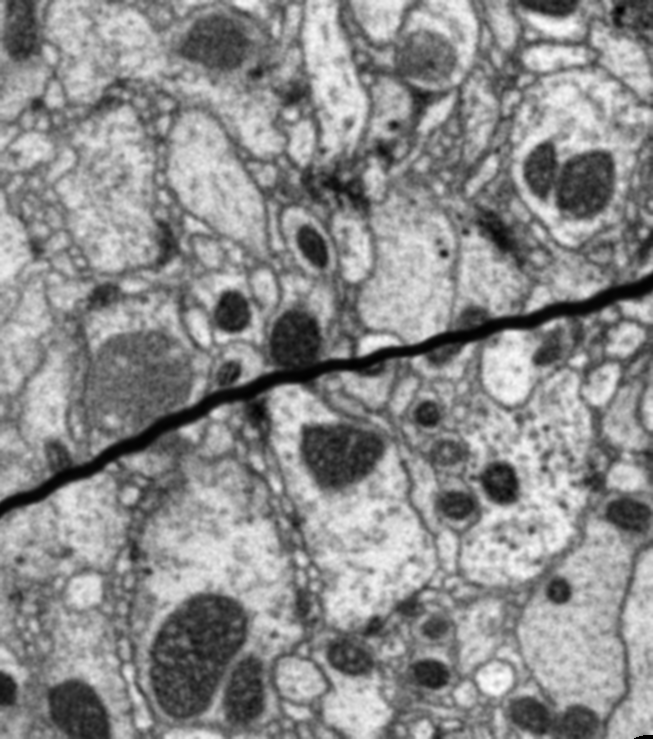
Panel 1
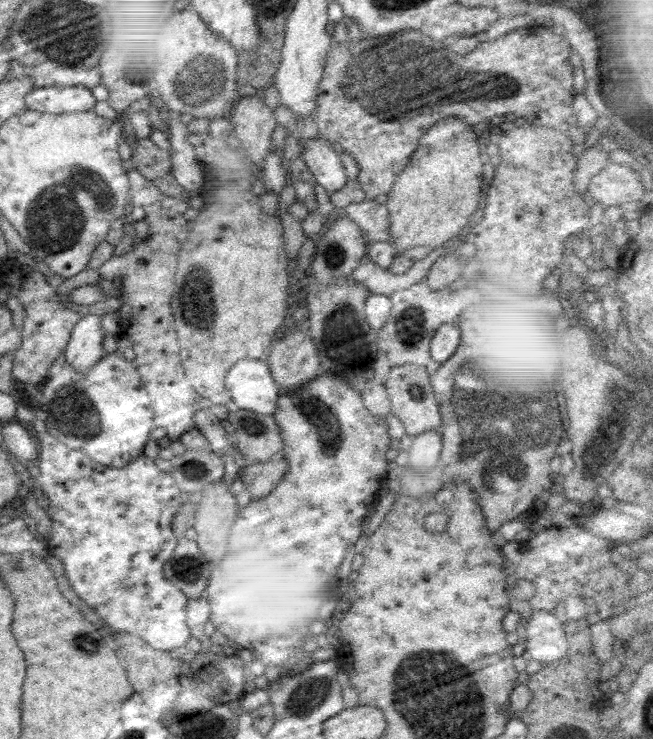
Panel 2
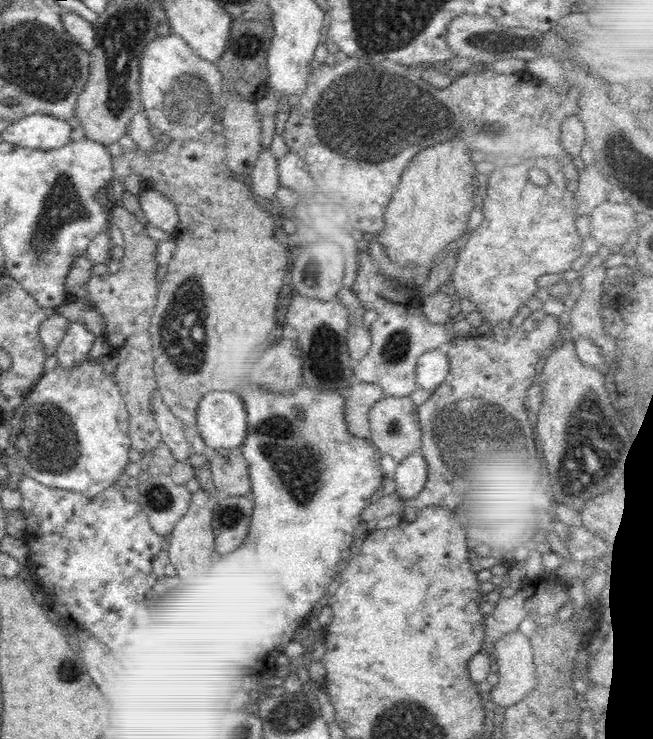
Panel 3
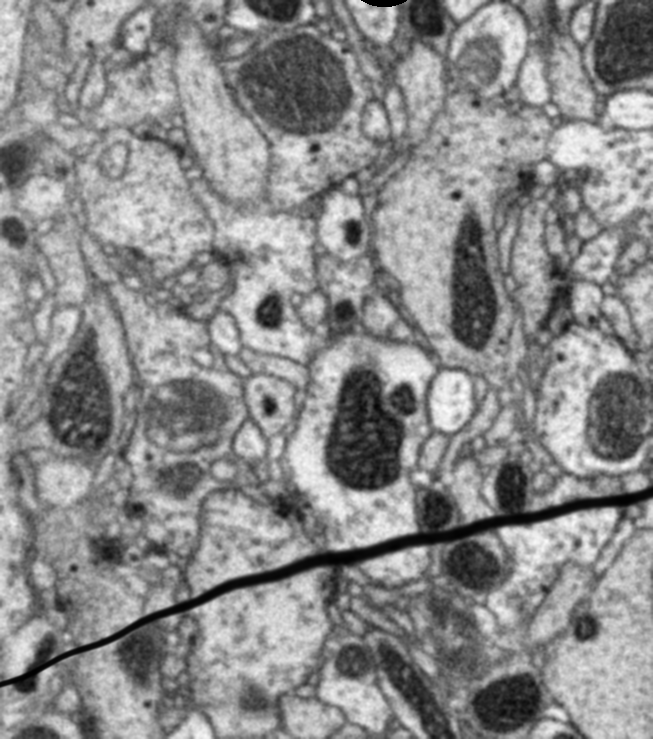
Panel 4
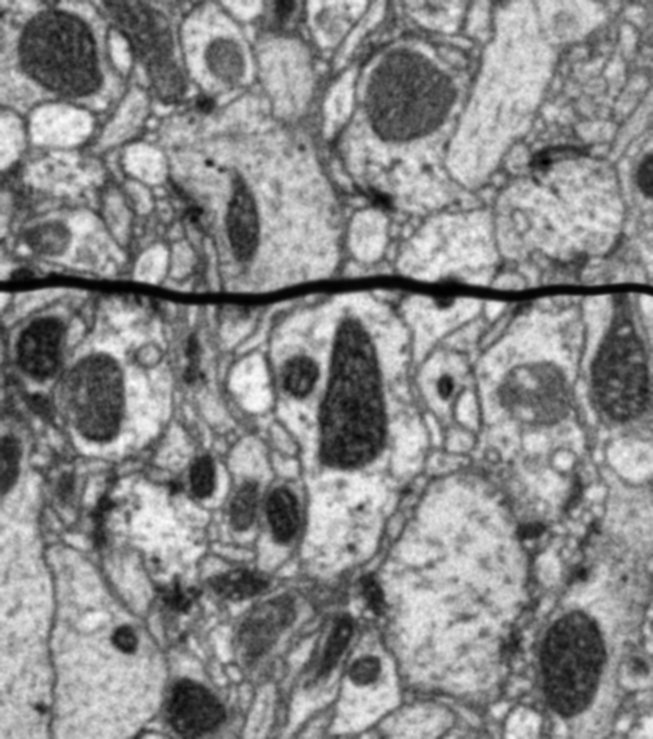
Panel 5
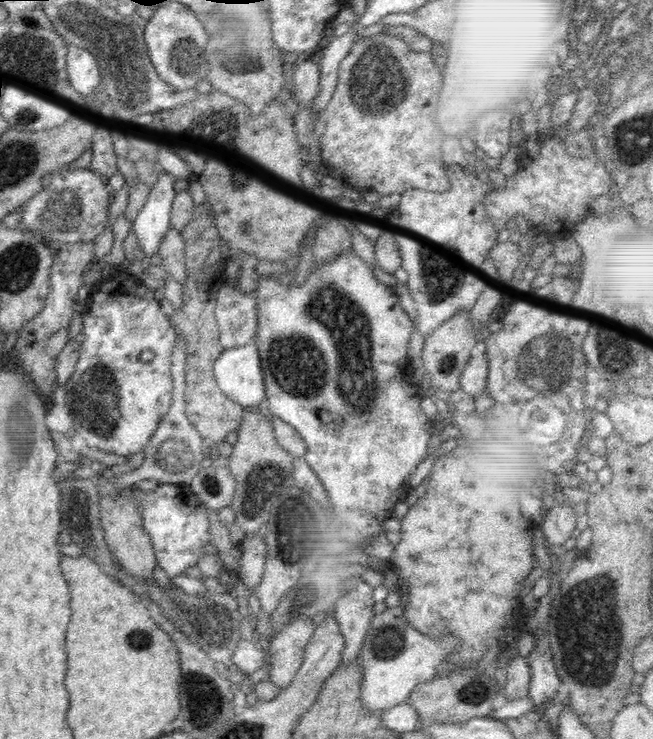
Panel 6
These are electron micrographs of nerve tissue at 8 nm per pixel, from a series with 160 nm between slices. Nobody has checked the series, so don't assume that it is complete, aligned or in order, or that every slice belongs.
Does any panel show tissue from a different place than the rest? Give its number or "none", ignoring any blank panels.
none

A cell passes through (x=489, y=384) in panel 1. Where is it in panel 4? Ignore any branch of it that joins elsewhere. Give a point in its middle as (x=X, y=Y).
(x=593, y=410)

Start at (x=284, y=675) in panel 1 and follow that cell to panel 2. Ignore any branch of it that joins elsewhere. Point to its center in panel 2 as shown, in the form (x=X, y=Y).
(x=361, y=726)

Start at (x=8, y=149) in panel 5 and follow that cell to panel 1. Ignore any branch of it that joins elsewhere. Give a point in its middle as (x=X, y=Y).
(x=617, y=54)

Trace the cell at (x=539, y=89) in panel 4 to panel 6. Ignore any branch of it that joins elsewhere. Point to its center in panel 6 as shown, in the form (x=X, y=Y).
(x=121, y=49)

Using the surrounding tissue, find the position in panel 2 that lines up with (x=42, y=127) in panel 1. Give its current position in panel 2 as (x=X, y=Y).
(x=594, y=161)

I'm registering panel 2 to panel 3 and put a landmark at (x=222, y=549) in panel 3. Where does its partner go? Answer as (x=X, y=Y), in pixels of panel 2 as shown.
(x=243, y=514)

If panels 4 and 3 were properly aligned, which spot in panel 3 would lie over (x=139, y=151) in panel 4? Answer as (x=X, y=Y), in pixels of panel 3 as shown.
(x=524, y=177)

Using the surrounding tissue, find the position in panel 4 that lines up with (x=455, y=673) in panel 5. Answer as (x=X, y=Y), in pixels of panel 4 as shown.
(x=253, y=659)

